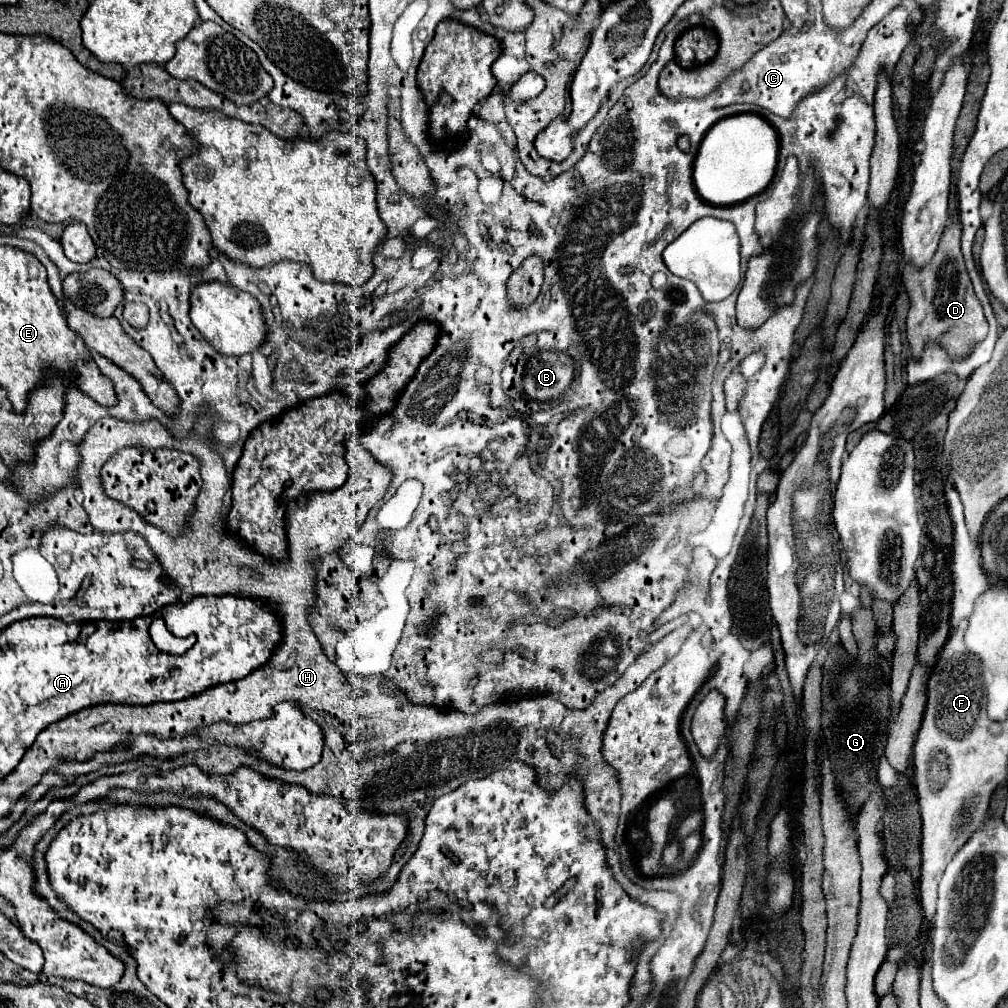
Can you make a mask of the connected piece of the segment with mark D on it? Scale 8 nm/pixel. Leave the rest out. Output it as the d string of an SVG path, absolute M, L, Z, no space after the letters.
M956 217L946 227L930 265L926 265L924 269L910 269L910 265L906 265L902 273L902 283L910 299L910 309L906 317L906 337L914 359L924 353L928 341L936 341L952 361L968 357L974 345L984 341L988 325L982 313L982 305L978 297L974 297L970 277L964 267L960 251L960 221Z

